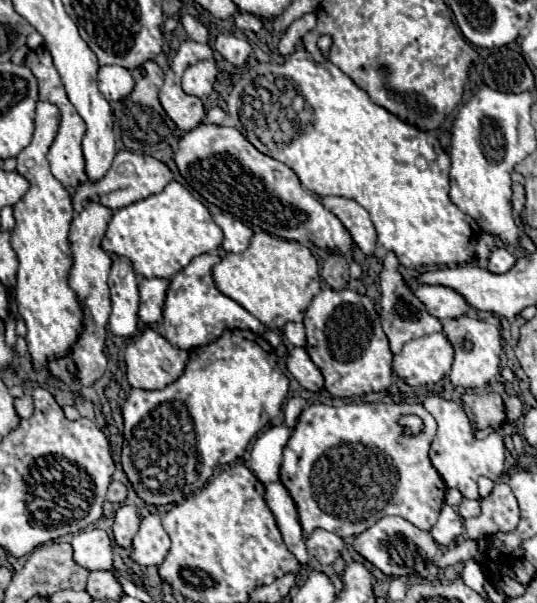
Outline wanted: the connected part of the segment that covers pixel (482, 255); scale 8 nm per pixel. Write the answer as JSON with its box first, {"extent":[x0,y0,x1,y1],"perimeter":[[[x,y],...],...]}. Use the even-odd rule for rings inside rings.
{"extent":[477,233,497,263],"perimeter":[[[481,233],[481,237],[479,237],[479,241],[477,241],[477,263],[487,263],[487,259],[489,259],[489,253],[493,251],[493,247],[495,247],[497,243],[495,243],[495,237],[493,235],[489,235],[489,233]]]}

